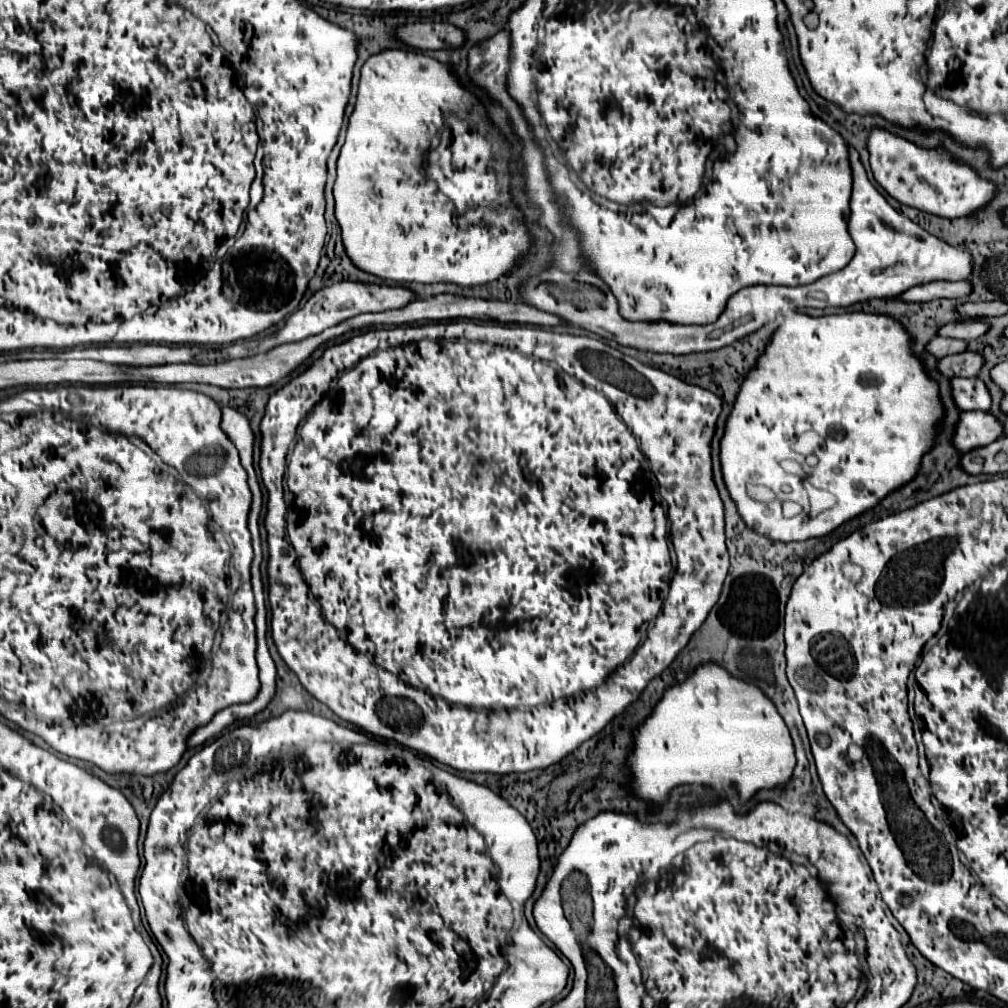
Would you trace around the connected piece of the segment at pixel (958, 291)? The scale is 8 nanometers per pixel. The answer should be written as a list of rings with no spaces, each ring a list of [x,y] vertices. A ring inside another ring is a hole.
[[[966,280],[960,282],[928,282],[924,286],[914,286],[912,290],[906,290],[904,294],[900,294],[898,300],[902,302],[930,302],[936,298],[962,298],[968,296],[972,290],[972,286]]]

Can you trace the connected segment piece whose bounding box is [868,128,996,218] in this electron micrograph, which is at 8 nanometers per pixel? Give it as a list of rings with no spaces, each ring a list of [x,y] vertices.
[[[876,128],[868,138],[868,150],[876,182],[900,204],[936,216],[960,218],[974,214],[978,208],[986,206],[994,196],[996,188],[992,182],[982,180],[970,166],[952,160],[952,156],[942,148],[922,150],[900,136]]]

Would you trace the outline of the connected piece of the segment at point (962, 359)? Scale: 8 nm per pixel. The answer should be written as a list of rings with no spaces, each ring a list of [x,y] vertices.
[[[962,352],[962,354],[954,354],[948,358],[938,360],[938,372],[944,374],[946,378],[954,378],[954,376],[976,376],[980,366],[982,366],[984,358],[980,354],[974,352]]]

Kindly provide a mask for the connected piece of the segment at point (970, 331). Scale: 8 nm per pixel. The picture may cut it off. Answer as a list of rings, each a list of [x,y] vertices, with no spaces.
[[[956,320],[950,324],[944,324],[936,336],[946,336],[946,338],[958,338],[958,340],[976,340],[988,330],[986,324],[978,320]]]

